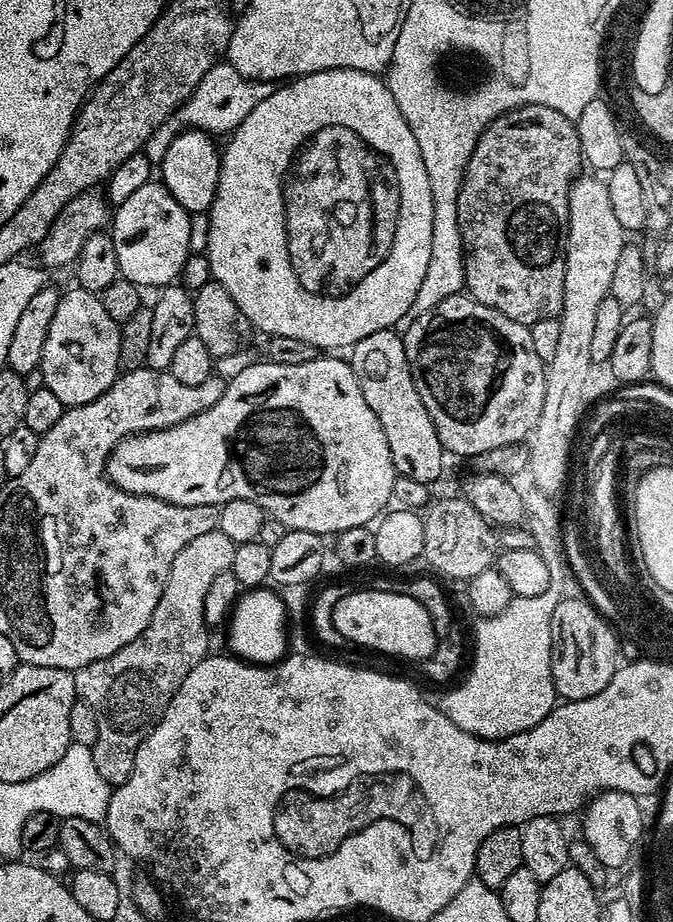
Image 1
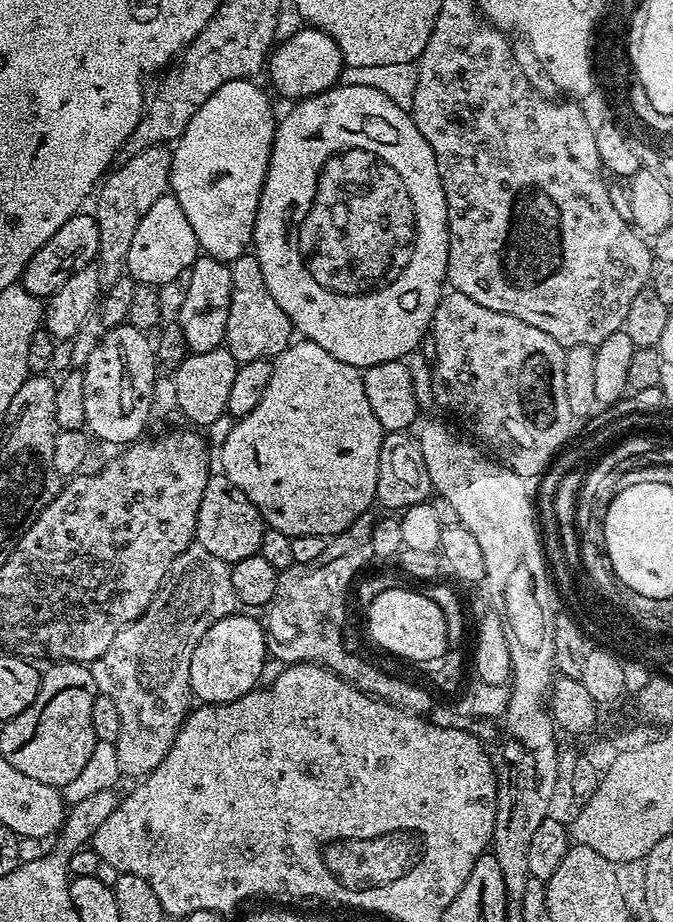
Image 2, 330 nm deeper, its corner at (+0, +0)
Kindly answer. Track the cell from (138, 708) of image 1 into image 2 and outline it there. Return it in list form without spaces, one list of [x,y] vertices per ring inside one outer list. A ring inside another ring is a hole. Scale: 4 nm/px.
[[[193,542],[182,554],[178,554],[178,558],[174,558],[174,562],[168,571],[168,577],[164,579],[164,584],[158,590],[154,602],[150,602],[150,606],[138,619],[130,622],[122,630],[118,630],[118,638],[114,638],[114,642],[110,642],[110,650],[106,650],[106,654],[102,654],[102,658],[92,661],[90,667],[94,674],[97,693],[114,701],[118,706],[118,715],[122,717],[122,730],[120,731],[120,737],[116,739],[115,745],[120,770],[125,777],[137,776],[136,778],[143,778],[149,776],[160,765],[162,758],[166,758],[166,754],[174,742],[176,731],[184,724],[184,720],[193,707],[194,697],[190,686],[190,657],[194,654],[194,646],[198,646],[198,642],[202,642],[202,634],[206,634],[206,630],[210,630],[210,626],[214,626],[214,622],[218,622],[218,618],[226,618],[237,611],[238,601],[234,594],[234,585],[230,582],[231,573],[232,569],[225,560],[214,558],[214,554],[210,554],[210,550],[206,550],[206,546]]]

